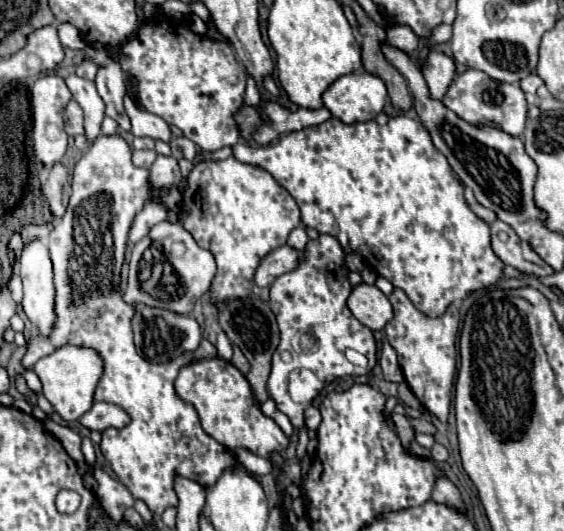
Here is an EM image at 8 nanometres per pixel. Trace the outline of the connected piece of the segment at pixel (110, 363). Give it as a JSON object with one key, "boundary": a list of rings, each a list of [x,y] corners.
{"boundary":[[[101,135],[77,163],[67,213],[49,233],[55,281],[55,323],[51,335],[37,333],[31,337],[21,363],[29,371],[37,359],[51,355],[63,345],[97,351],[103,359],[103,375],[95,389],[95,401],[113,403],[131,417],[127,427],[103,431],[101,451],[133,497],[143,499],[153,513],[161,515],[167,507],[177,507],[179,499],[173,489],[177,475],[209,489],[223,471],[239,465],[239,461],[225,445],[203,431],[195,407],[175,393],[173,381],[179,369],[193,361],[193,353],[187,351],[169,363],[157,365],[145,361],[135,351],[131,329],[135,309],[123,301],[119,275],[131,223],[147,203],[161,203],[181,213],[181,191],[177,185],[171,185],[167,193],[161,193],[161,189],[151,185],[149,169],[137,169],[131,163],[125,139]]]}

